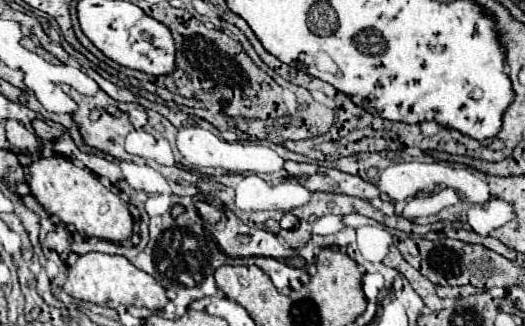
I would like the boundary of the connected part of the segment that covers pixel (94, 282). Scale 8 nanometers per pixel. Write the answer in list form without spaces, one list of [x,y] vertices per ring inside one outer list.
[[[90,252],[78,258],[78,262],[70,268],[68,280],[64,284],[64,292],[70,294],[76,300],[94,302],[108,308],[120,308],[120,306],[144,306],[150,310],[164,310],[168,304],[164,288],[146,272],[138,270],[132,262],[128,262],[124,256],[110,256],[100,252]]]

